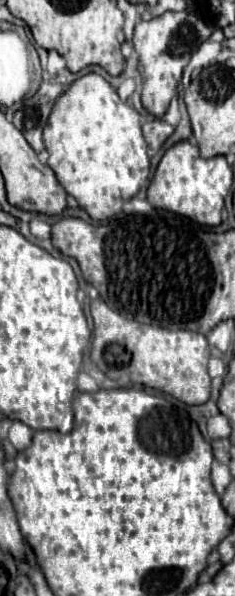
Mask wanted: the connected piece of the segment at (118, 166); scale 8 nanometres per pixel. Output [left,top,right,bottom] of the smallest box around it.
[44,73,151,221]

